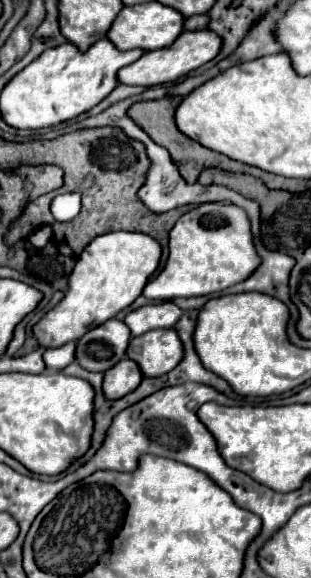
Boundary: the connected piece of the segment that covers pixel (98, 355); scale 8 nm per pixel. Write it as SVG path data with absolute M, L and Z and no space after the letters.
M110 319L108 323L88 331L78 341L76 361L88 371L104 373L126 357L130 339L130 329L122 321Z

